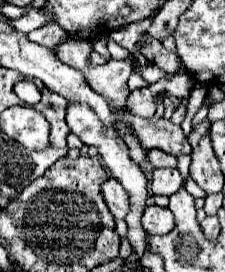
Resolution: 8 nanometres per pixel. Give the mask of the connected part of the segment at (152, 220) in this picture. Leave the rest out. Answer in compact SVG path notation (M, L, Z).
M148 206L142 216L142 228L148 232L148 236L168 234L172 230L172 212L168 212L168 208Z

